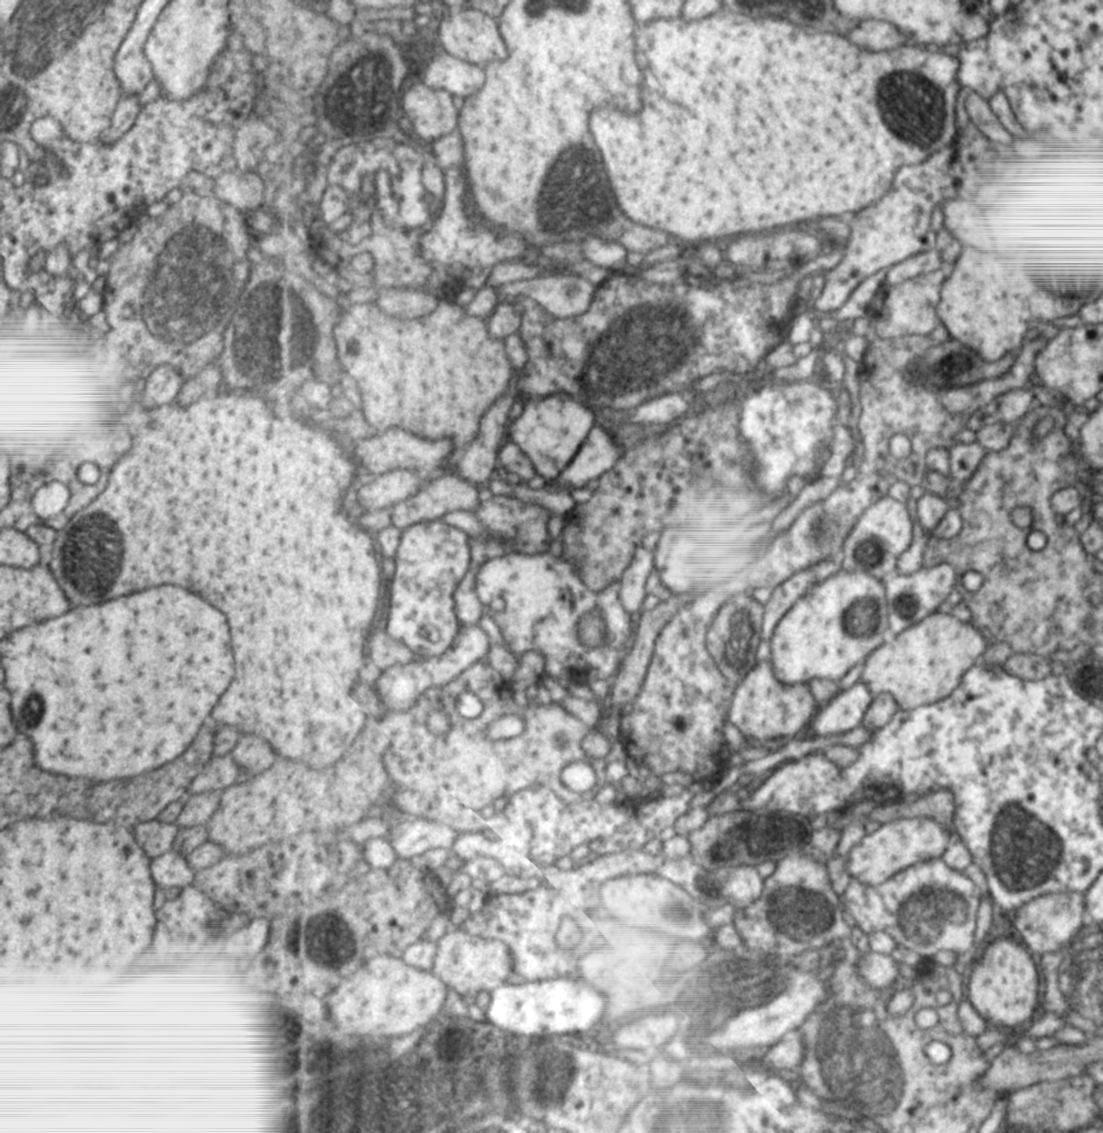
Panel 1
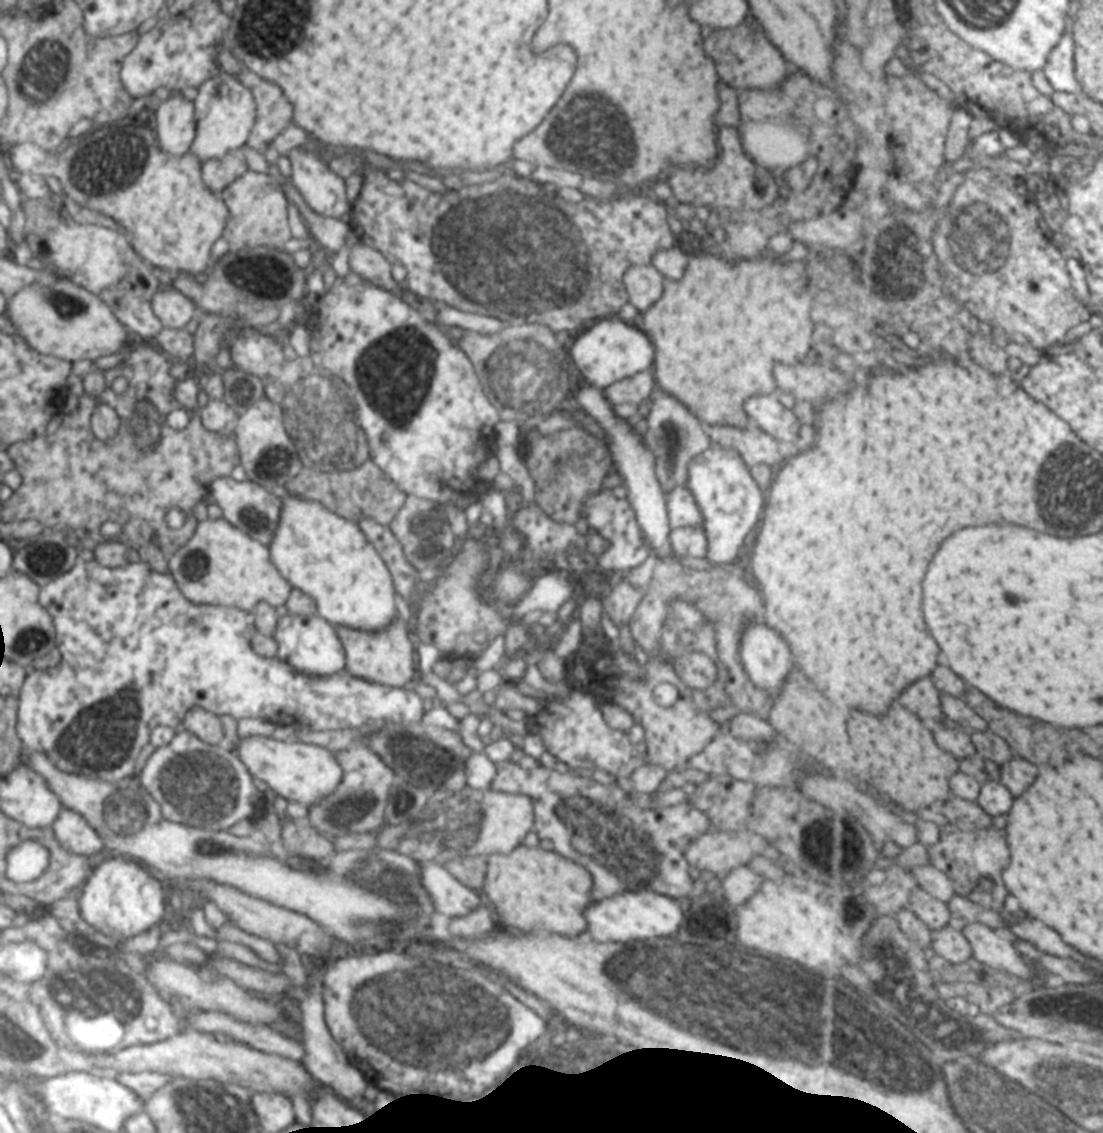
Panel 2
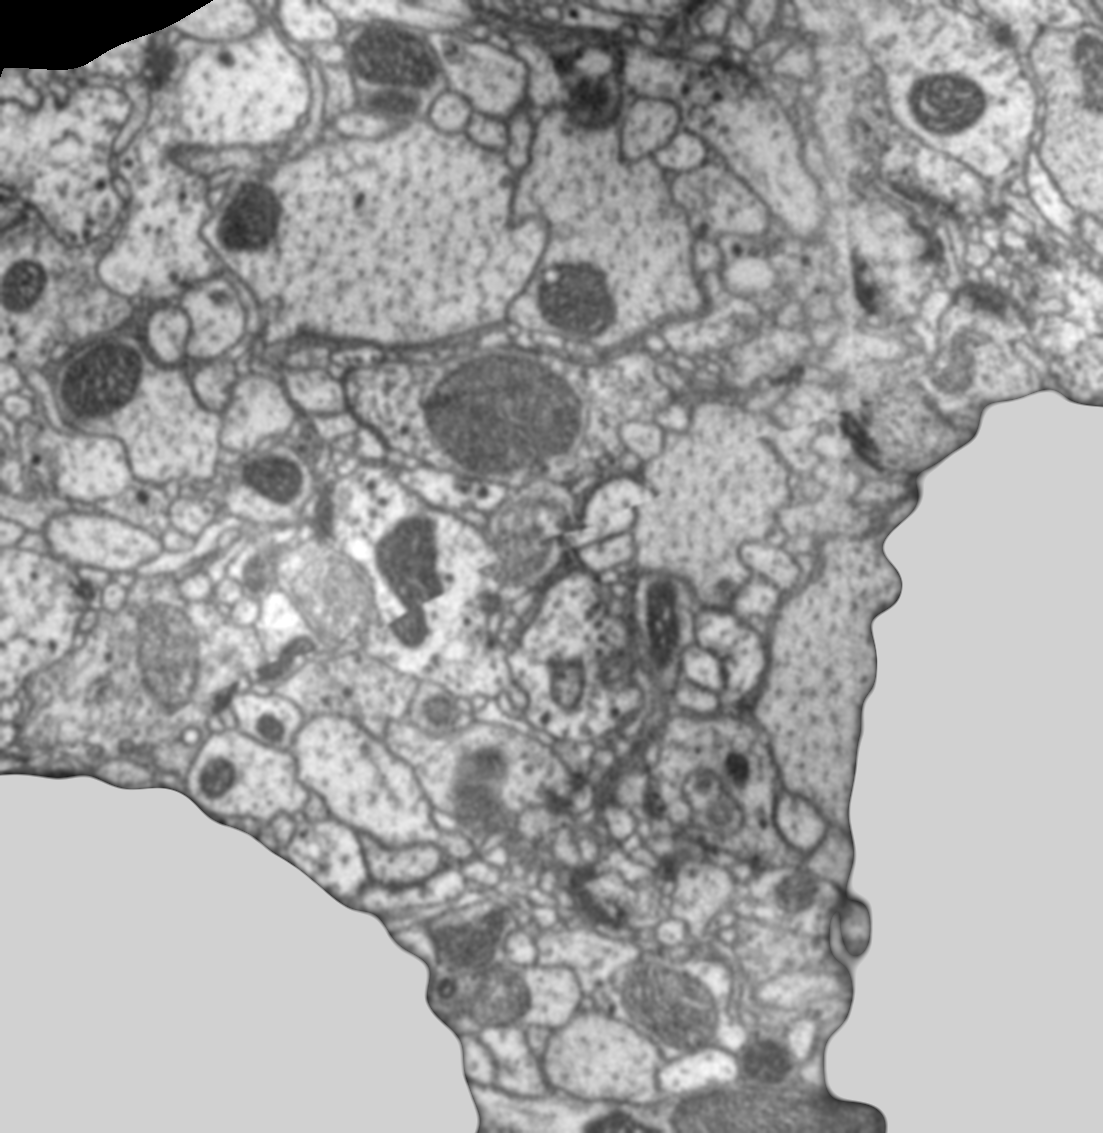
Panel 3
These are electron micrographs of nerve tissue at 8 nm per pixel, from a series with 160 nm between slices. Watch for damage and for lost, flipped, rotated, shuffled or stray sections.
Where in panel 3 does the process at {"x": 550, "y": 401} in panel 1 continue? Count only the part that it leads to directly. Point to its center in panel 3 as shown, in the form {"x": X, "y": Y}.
{"x": 620, "y": 503}

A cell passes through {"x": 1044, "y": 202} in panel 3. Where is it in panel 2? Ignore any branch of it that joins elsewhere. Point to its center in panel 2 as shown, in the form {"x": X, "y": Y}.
{"x": 1059, "y": 67}

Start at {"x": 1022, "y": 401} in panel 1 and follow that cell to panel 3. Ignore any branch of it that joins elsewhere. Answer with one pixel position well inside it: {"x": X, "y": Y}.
{"x": 188, "y": 516}

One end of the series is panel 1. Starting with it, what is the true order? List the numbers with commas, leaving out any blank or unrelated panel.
1, 2, 3

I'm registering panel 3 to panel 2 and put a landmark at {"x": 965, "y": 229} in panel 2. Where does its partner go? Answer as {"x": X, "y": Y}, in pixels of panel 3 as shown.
{"x": 949, "y": 336}

